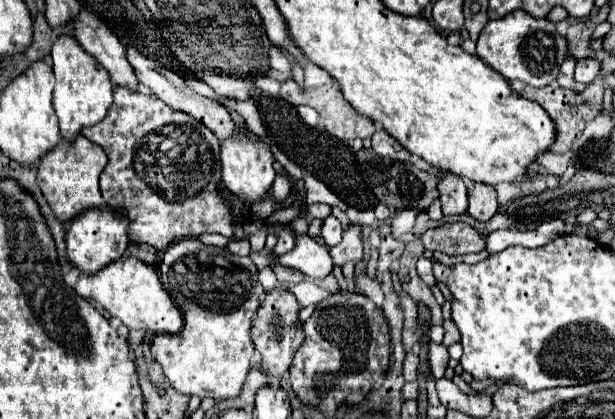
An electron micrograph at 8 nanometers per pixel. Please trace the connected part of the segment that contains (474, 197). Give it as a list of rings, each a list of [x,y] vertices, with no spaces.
[[[476,182],[468,190],[468,214],[476,220],[488,220],[498,210],[498,196],[492,186],[484,186]]]

